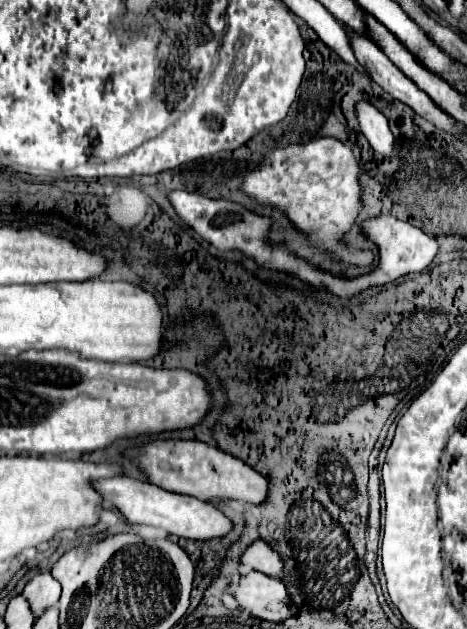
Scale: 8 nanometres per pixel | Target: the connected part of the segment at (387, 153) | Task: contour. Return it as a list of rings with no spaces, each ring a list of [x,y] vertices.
[[[365,100],[355,106],[355,114],[357,114],[357,120],[359,120],[361,132],[369,140],[371,148],[385,158],[395,156],[397,154],[395,136],[389,130],[387,118],[371,102],[365,102]]]

